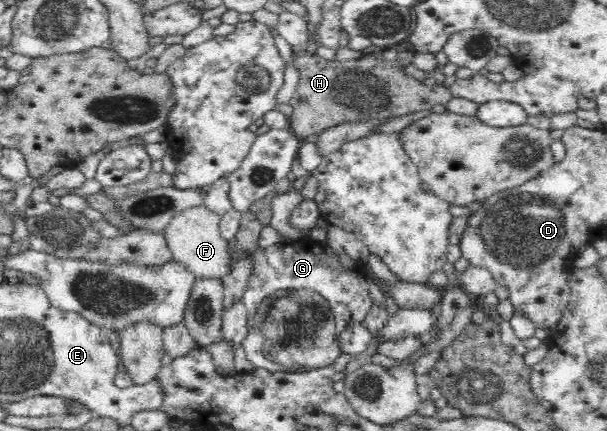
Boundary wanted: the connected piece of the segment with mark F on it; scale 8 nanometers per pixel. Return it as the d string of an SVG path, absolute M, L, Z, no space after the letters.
M207 206L187 208L173 216L171 223L164 228L164 237L172 251L172 259L189 270L196 280L221 280L231 273L236 258L233 243L222 238L220 230L221 216Z

